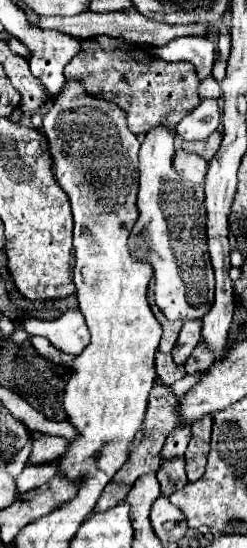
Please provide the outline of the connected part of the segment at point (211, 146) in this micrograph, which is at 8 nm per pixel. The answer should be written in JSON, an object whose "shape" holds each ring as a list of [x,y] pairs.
{"shape":[[[215,131],[215,133],[211,133],[205,141],[199,141],[199,143],[189,143],[189,141],[185,141],[181,147],[183,147],[183,151],[187,151],[187,153],[195,153],[195,155],[201,155],[203,159],[209,161],[209,159],[217,153],[219,143],[221,143],[221,133]]]}

